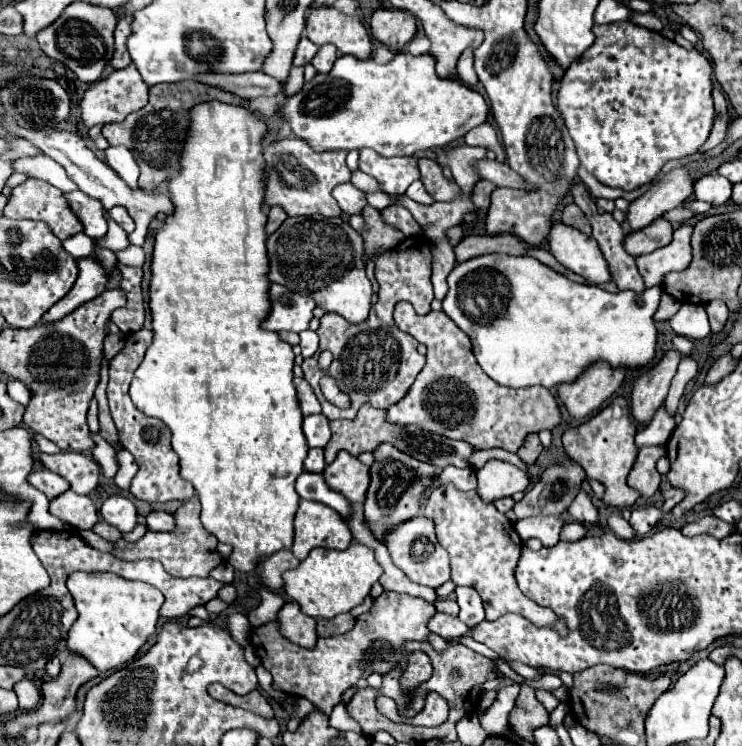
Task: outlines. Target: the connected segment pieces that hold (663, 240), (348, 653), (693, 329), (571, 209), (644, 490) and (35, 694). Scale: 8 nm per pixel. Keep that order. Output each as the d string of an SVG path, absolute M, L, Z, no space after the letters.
M659 217L649 227L627 235L625 249L633 257L639 257L639 255L647 255L659 247L665 247L671 239L673 239L673 225L667 219Z
M383 591L375 599L373 607L357 617L355 627L349 633L319 639L315 649L303 649L287 641L279 633L279 625L275 621L253 629L251 645L255 647L261 665L273 675L273 685L277 689L285 691L287 695L307 697L321 713L329 717L331 709L341 703L341 695L349 687L353 687L361 677L367 677L371 671L377 671L373 663L387 663L387 671L389 671L391 667L403 665L407 661L399 681L405 695L411 695L419 685L429 681L433 673L431 659L423 651L413 651L407 659L407 651L403 649L403 643L409 639L427 641L429 635L427 621L433 615L435 615L435 607L421 597Z
M681 305L681 309L669 319L669 323L677 335L687 339L705 339L711 333L703 305Z
M567 203L567 205L565 205L561 219L563 219L565 225L571 225L571 227L579 229L579 231L585 233L585 235L591 235L591 225L589 225L587 217L583 215L583 211L581 211L575 203Z
M663 445L655 447L641 447L637 461L630 471L627 483L630 487L639 491L643 497L651 497L659 490L661 483L661 473L657 471L657 461L659 457L665 455Z
M29 679L19 681L19 683L13 687L13 691L17 693L19 709L21 709L21 711L31 711L31 709L35 709L35 707L39 705L39 701L41 701L41 689L39 689L33 681L29 681Z

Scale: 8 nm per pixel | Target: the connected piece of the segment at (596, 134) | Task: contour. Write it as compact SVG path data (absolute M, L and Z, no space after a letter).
M625 21L625 29L619 27L617 23L609 23L609 25L595 25L593 27L593 33L595 33L595 43L577 59L569 65L569 69L565 71L563 79L561 79L561 87L559 87L559 93L557 93L557 107L563 115L563 121L569 129L569 135L575 143L575 151L579 155L579 161L581 165L591 171L603 185L607 187L621 187L625 191L633 191L633 189L639 189L643 185L651 185L661 167L667 163L667 161L673 161L673 159L683 159L683 157L689 157L689 155L695 155L701 145L707 141L709 133L711 133L711 125L713 125L713 119L715 119L715 109L713 109L713 97L711 97L711 89L713 89L713 81L711 81L711 75L713 75L713 69L711 69L711 63L709 59L699 53L697 49L683 49L679 47L675 41L663 37L661 33L657 31L649 31L645 27L639 27L631 21Z

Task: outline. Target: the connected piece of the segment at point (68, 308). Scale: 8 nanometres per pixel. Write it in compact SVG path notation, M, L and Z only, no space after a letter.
M93 257L81 259L79 261L79 277L77 277L77 283L73 285L73 289L59 303L55 303L43 315L41 323L45 323L45 321L59 321L61 317L69 315L79 305L95 299L99 293L105 291L105 283L107 283L105 269Z

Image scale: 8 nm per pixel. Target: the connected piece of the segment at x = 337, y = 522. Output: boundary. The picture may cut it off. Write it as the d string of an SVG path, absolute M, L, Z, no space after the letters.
M301 501L295 513L295 539L291 553L305 559L311 549L327 547L343 551L351 545L353 535L339 513L315 501Z

